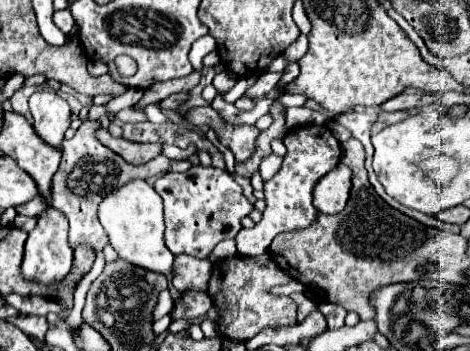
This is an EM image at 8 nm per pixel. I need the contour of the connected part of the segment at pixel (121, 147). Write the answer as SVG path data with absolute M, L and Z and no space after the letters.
M102 129L102 133L98 133L98 137L100 137L102 145L114 149L130 165L142 165L142 163L146 163L146 161L150 161L150 159L154 159L156 155L162 153L162 143L150 143L150 145L132 143L132 141L126 141L126 139L112 137L106 129Z

